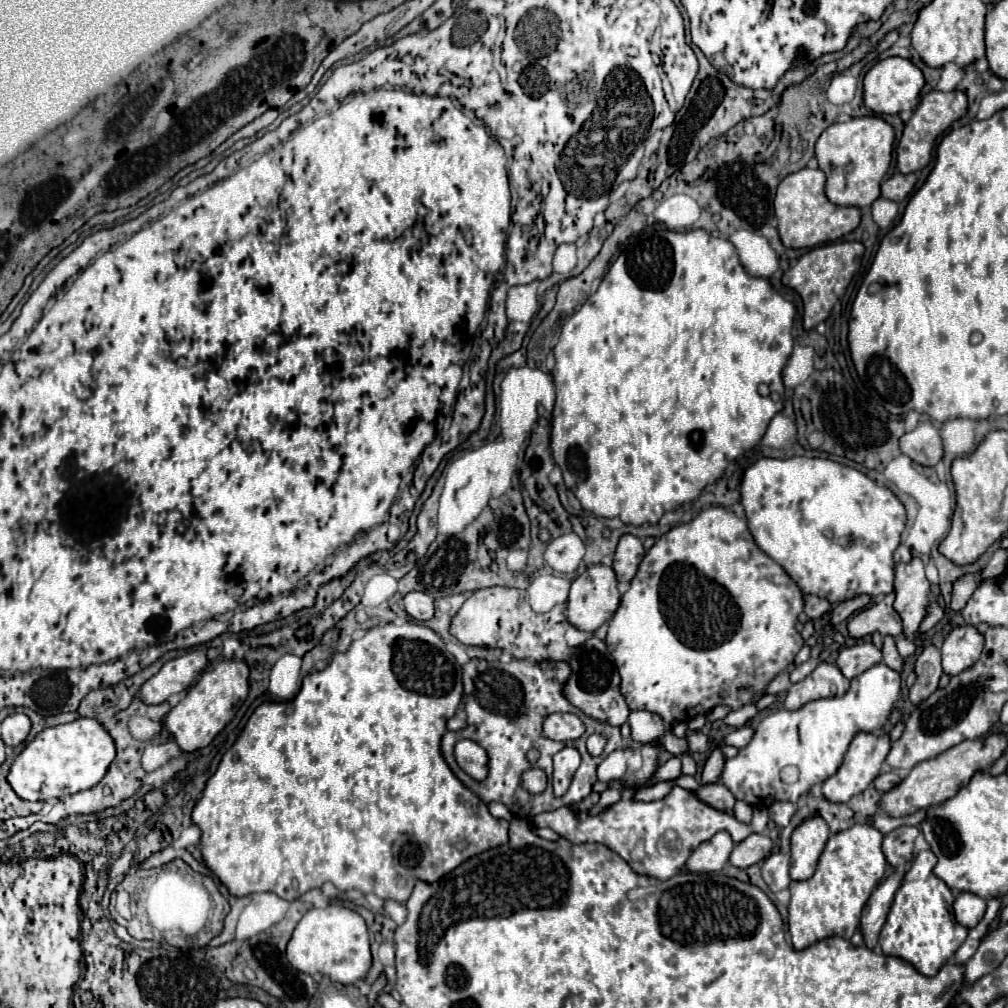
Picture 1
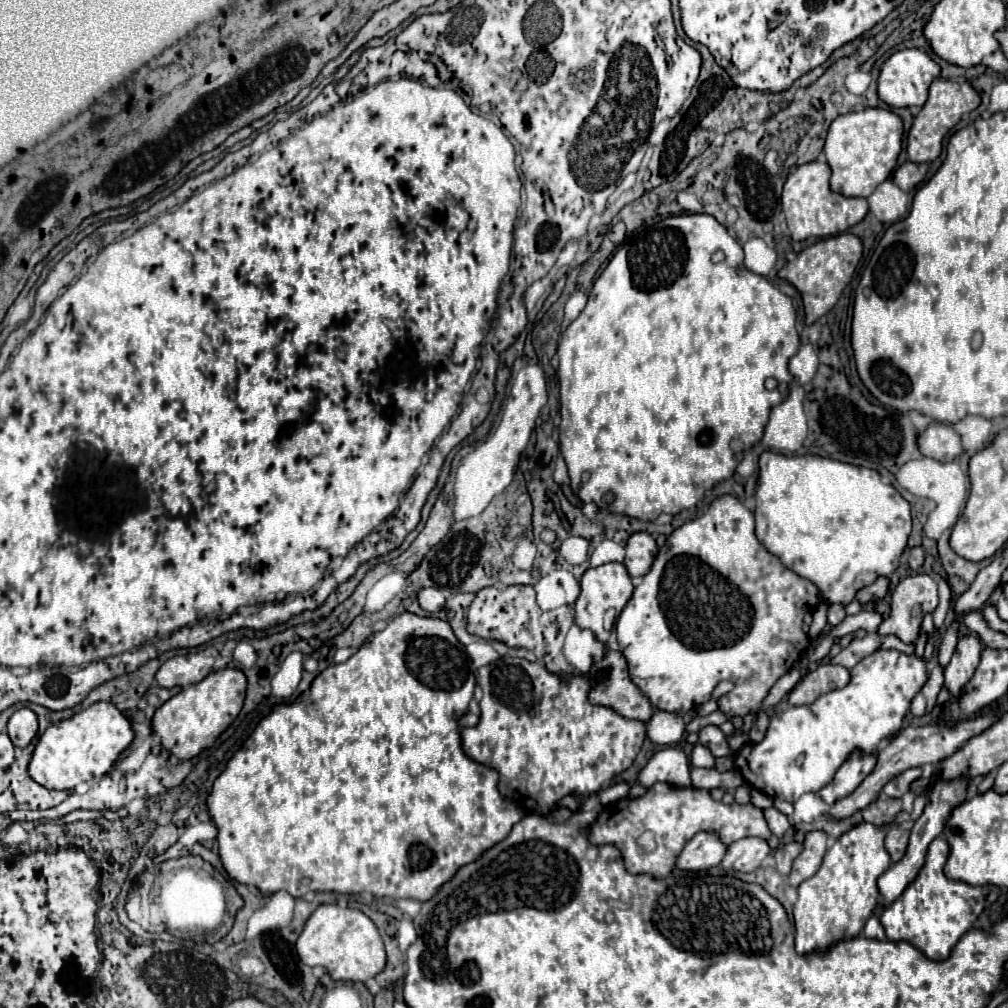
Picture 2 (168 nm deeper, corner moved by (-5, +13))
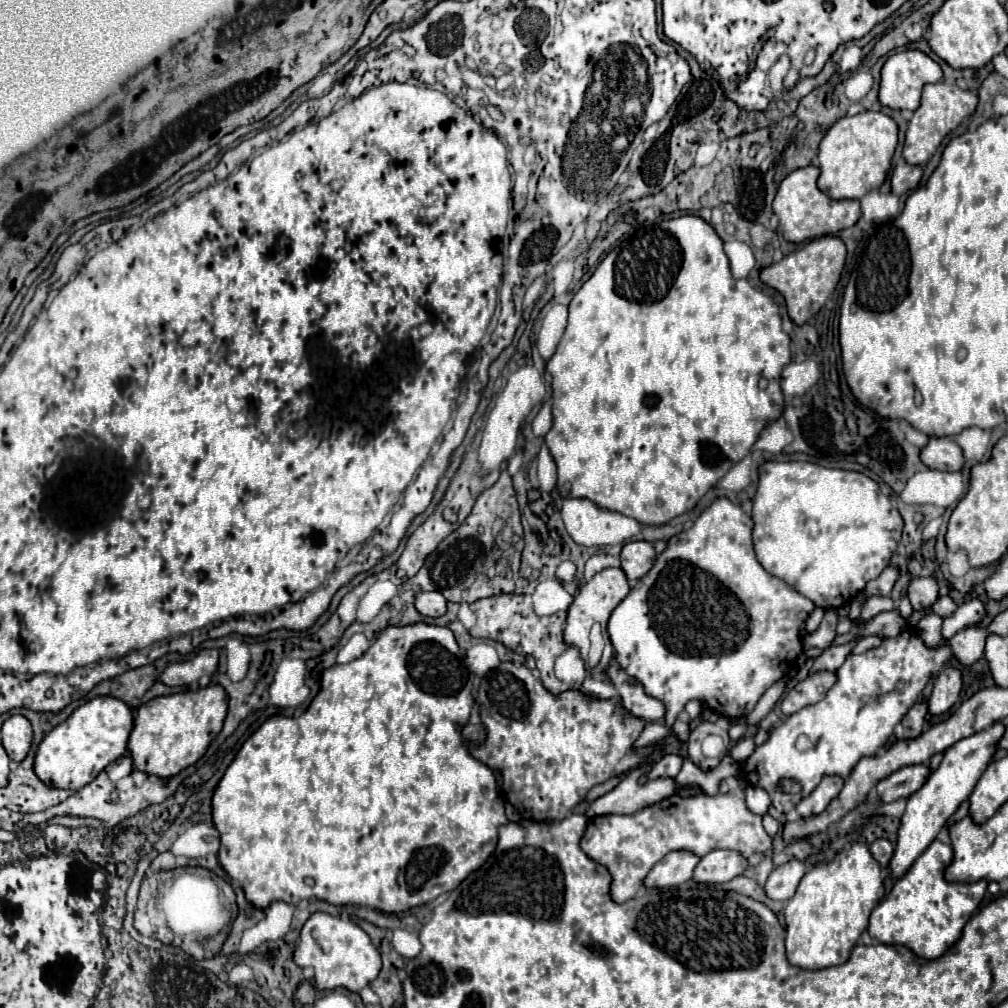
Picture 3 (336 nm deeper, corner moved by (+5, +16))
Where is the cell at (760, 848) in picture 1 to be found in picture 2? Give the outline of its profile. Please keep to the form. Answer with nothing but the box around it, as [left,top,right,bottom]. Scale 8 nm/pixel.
[722,837,770,871]

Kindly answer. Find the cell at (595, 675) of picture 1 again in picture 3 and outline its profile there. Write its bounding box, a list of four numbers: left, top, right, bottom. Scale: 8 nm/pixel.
[608,664,666,722]

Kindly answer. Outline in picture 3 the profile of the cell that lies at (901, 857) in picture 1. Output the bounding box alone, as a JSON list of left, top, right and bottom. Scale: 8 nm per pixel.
[870,838,894,868]

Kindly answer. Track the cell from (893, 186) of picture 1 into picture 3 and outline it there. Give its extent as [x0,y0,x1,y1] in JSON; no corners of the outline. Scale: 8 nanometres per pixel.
[892,162,922,196]

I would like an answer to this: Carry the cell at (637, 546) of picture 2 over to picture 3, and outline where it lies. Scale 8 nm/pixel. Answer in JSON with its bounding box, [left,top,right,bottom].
[622,542,656,580]

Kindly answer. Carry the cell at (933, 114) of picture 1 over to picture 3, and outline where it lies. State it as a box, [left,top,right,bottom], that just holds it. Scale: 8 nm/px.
[904,82,978,164]

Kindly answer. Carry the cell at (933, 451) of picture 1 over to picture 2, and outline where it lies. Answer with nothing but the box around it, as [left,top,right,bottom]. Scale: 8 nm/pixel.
[918,421,962,461]

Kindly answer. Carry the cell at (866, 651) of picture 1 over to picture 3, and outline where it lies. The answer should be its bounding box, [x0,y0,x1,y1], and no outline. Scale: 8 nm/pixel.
[810,642,854,672]

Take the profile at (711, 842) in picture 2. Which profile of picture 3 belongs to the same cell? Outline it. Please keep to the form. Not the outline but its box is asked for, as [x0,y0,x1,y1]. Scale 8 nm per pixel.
[644,852,698,888]

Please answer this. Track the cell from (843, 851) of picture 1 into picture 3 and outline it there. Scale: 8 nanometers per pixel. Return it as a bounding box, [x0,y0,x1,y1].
[784,842,882,970]

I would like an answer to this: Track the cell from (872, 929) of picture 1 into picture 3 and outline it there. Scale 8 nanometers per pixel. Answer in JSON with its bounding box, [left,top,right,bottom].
[890,722,1006,878]

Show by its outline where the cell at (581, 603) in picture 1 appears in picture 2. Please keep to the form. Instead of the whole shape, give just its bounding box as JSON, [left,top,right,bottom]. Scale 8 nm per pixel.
[574,563,634,643]

